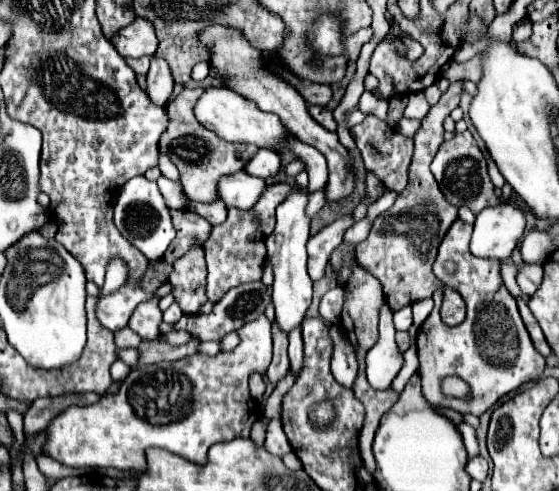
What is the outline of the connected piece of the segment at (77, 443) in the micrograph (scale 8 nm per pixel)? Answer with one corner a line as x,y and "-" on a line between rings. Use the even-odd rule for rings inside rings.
261,315
251,323
245,323
239,331
241,343
233,351
209,355
193,355
179,359
175,363
165,365
145,365
141,369
133,369
127,379
121,383
117,395
103,395
97,403
89,407
71,405
59,417
51,419
49,427
45,429
45,443
43,455
53,457
55,461
67,467
115,467
121,471
133,469
137,473
145,471
145,449
147,447
161,447
183,459
193,463
205,463
207,451
211,445
219,441
229,441
235,437
249,437
251,425
255,421
255,403
249,395
247,379
253,371
265,373
271,361
273,349
273,335
271,335
271,321

